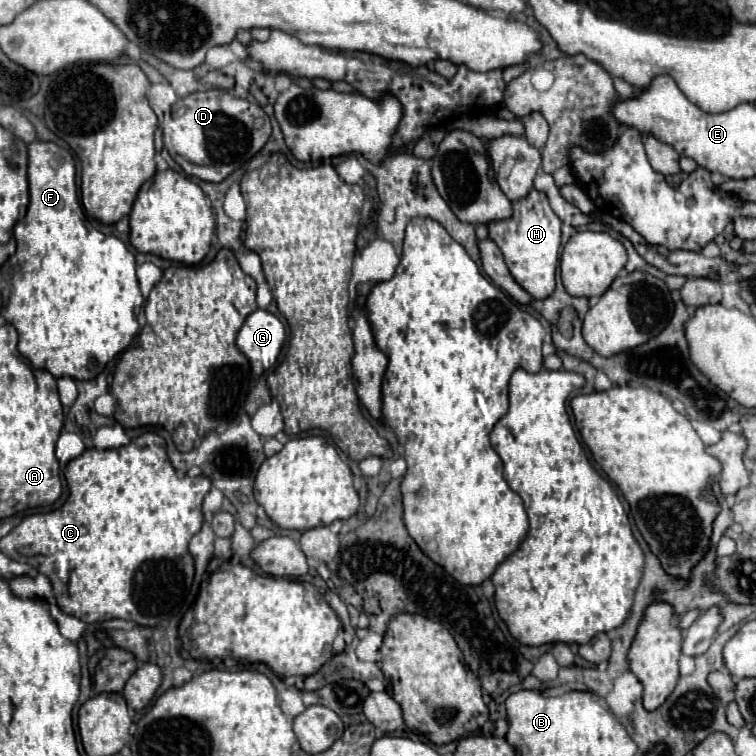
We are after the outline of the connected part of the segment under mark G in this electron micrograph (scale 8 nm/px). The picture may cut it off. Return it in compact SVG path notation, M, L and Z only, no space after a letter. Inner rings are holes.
M252 312L236 336L236 346L250 360L254 378L272 367L285 344L286 332L282 322L266 312Z

